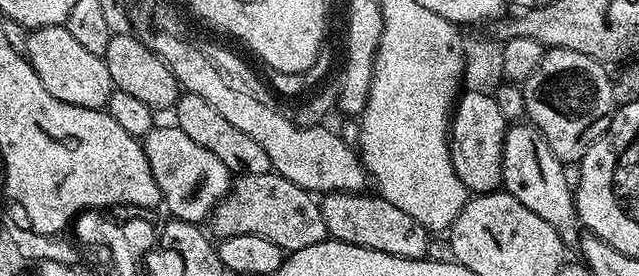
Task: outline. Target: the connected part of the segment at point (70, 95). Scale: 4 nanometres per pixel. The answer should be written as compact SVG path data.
M64 25L32 28L27 37L26 56L35 73L39 73L43 89L47 89L51 97L59 97L59 101L67 105L79 105L96 111L108 108L109 98L115 88L104 58L87 53L87 49L83 49L83 45L71 37Z

